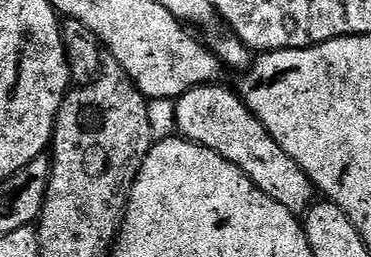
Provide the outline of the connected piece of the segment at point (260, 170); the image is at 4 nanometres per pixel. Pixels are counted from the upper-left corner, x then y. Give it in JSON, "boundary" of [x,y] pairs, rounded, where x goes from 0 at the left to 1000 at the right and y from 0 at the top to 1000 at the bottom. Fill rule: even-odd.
{"boundary":[[[593,327],[526,335],[501,350],[472,397],[472,498],[507,553],[528,553],[534,568],[563,576],[596,611],[650,654],[671,700],[714,763],[733,770],[747,794],[779,809],[798,840],[814,837],[841,798],[854,743],[827,696],[798,630],[779,611],[725,529],[720,502],[682,451],[677,424],[660,409],[631,346]]]}

